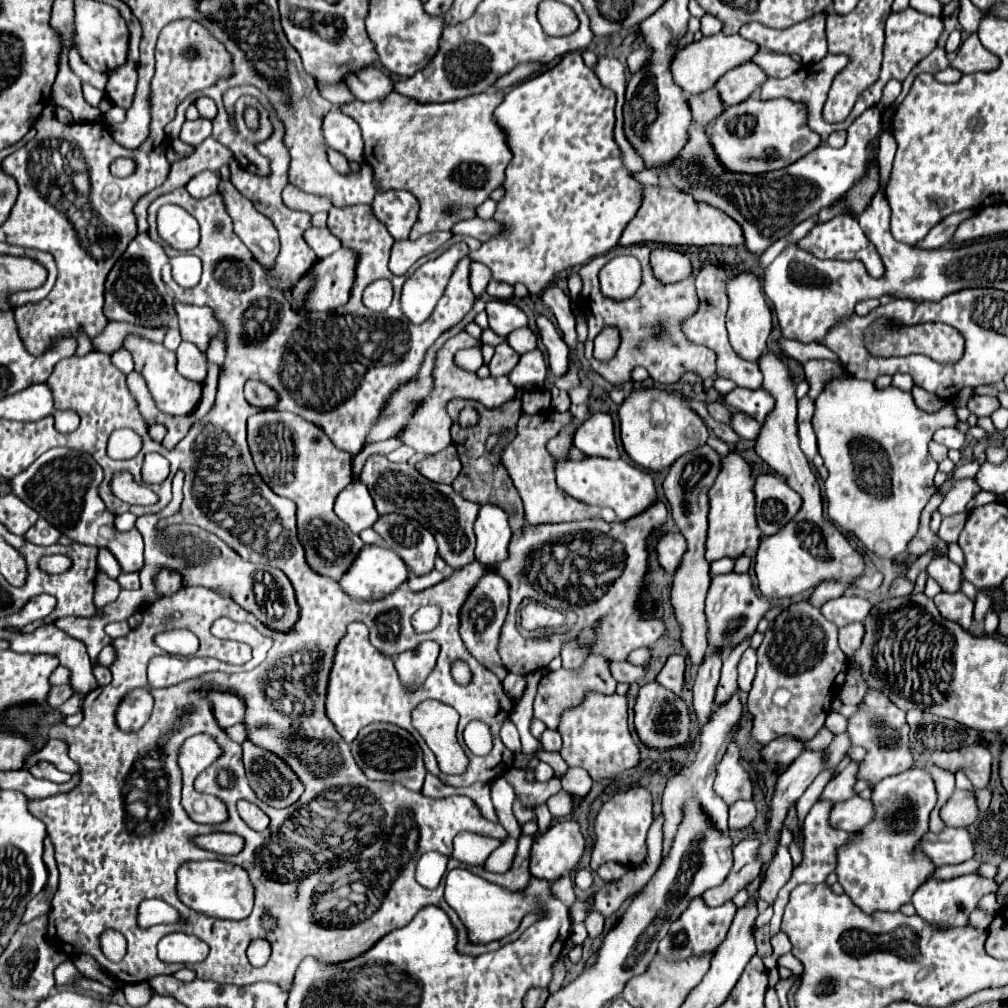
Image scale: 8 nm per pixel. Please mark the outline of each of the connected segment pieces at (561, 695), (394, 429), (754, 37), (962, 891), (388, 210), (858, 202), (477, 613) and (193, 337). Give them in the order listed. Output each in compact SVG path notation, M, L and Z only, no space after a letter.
M589 656L583 662L583 668L579 668L579 672L567 672L565 668L561 668L561 670L549 672L547 676L541 678L537 696L535 696L535 704L533 704L535 718L543 720L547 728L557 728L559 716L563 716L563 712L567 708L575 708L577 696L583 696L583 692L603 692L605 696L611 696L615 692L615 686L617 686L617 682L609 674L607 660L603 660L601 656Z
M425 356L415 380L403 384L395 394L389 396L387 404L383 406L381 414L377 416L377 422L373 424L365 442L387 440L405 428L405 422L407 422L409 414L413 412L413 408L417 406L417 402L431 390L431 376L427 376L429 362L431 362L431 358Z
M815 14L785 30L773 30L751 22L745 24L739 34L745 40L759 44L761 50L769 50L773 54L798 54L803 65L819 62L827 54L825 14Z
M967 874L967 876L959 876L953 880L935 880L929 878L925 884L921 884L911 902L917 910L917 914L927 920L929 924L933 924L935 928L951 928L951 926L965 926L967 918L971 914L971 910L979 904L979 900L989 894L995 892L997 884L991 882L989 878L983 878L979 874Z
M391 190L391 192L377 192L371 210L373 216L379 216L379 220L387 224L387 230L395 240L403 240L409 236L409 230L417 220L419 204L411 192Z
M871 164L871 168L867 168L867 170L869 170L867 176L863 180L859 180L859 184L855 184L843 196L843 202L841 204L823 208L819 212L817 224L825 224L827 220L833 220L835 216L841 216L841 214L861 214L871 204L873 196L879 190L879 166L873 166Z
M487 570L485 576L473 586L473 590L469 592L461 612L459 612L459 634L461 640L465 644L465 648L471 652L473 658L477 658L487 670L491 670L499 680L504 680L508 674L508 670L501 664L501 658L497 654L497 640L499 640L499 630L505 622L507 616L507 606L509 606L509 590L507 590L507 582L495 572L495 570Z
M175 302L175 312L179 318L181 338L185 342L195 344L201 352L205 352L209 346L209 338L217 336L221 330L219 322L213 318L211 308Z

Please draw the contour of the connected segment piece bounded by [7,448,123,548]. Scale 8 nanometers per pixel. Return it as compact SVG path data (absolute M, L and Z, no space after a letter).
M51 448L25 472L7 480L7 484L17 498L21 498L47 522L55 524L55 528L59 528L59 532L71 542L99 548L99 544L123 544L123 536L119 536L113 526L113 514L105 510L105 504L97 496L101 480L103 470L93 456L69 448Z

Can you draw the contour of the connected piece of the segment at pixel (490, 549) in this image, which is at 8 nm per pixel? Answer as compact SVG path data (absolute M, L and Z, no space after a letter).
M483 504L475 520L475 536L477 536L475 558L489 568L505 560L511 534L513 532L509 528L507 514L501 508L495 508L493 504Z

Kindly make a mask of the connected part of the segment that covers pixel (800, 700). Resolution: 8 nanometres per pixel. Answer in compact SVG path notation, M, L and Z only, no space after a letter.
M807 600L793 602L769 624L757 648L757 660L757 676L745 704L753 717L755 742L769 744L782 735L811 740L823 728L829 706L847 674L847 656L837 644L837 626Z

